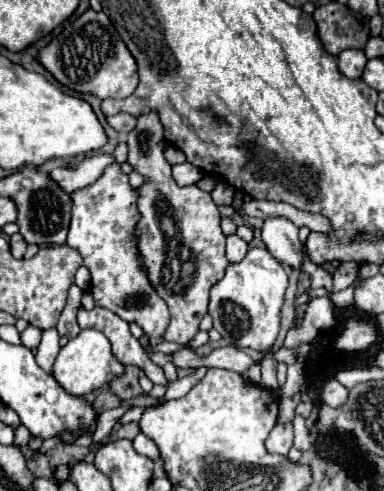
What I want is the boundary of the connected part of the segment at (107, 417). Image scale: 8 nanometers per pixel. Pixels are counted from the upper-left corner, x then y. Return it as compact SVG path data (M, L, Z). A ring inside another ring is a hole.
M120 406L102 412L98 418L97 428L93 433L92 444L103 442L112 432L119 418L131 408L131 406Z

